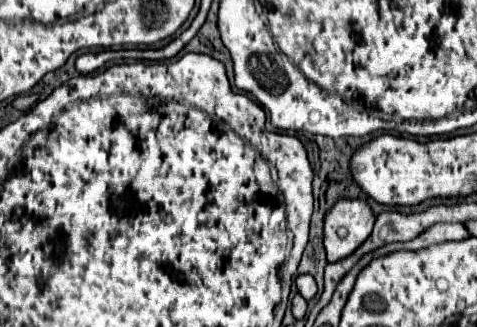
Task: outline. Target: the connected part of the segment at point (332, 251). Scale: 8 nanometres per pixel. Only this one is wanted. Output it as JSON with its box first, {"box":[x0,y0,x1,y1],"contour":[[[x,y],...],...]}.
{"box":[323,199,375,263],"contour":[[[341,199],[327,215],[323,225],[323,243],[329,263],[349,257],[373,229],[375,217],[365,201]]]}

